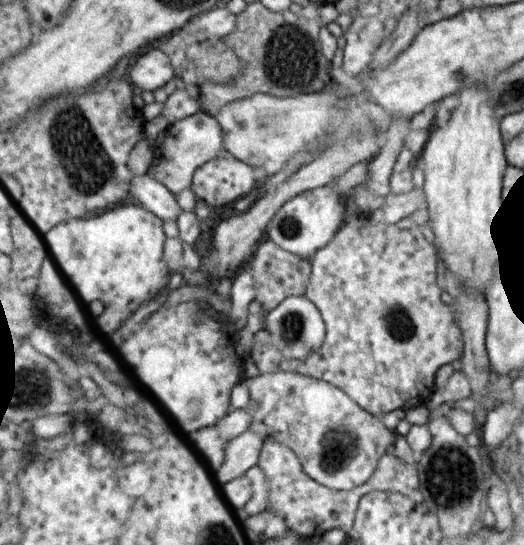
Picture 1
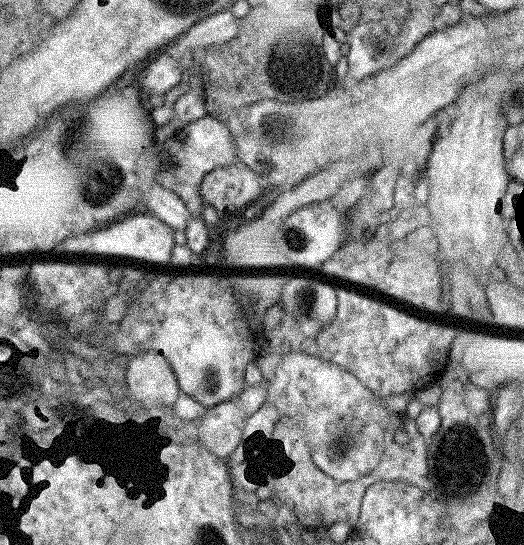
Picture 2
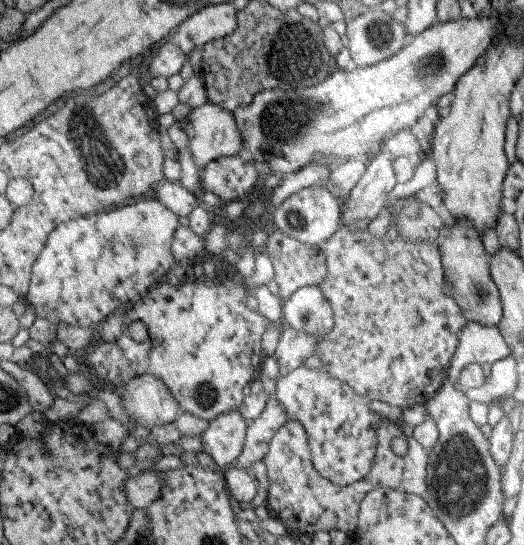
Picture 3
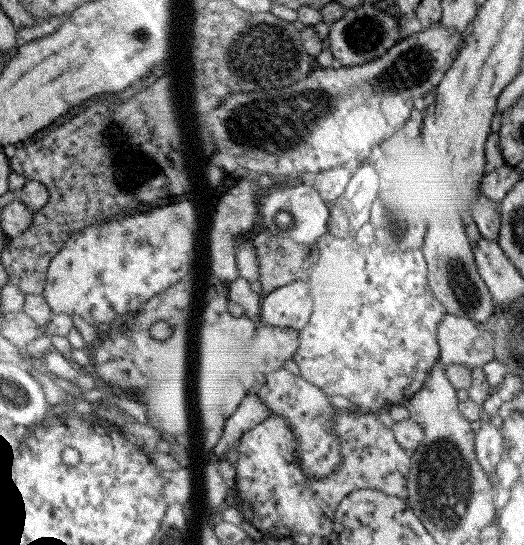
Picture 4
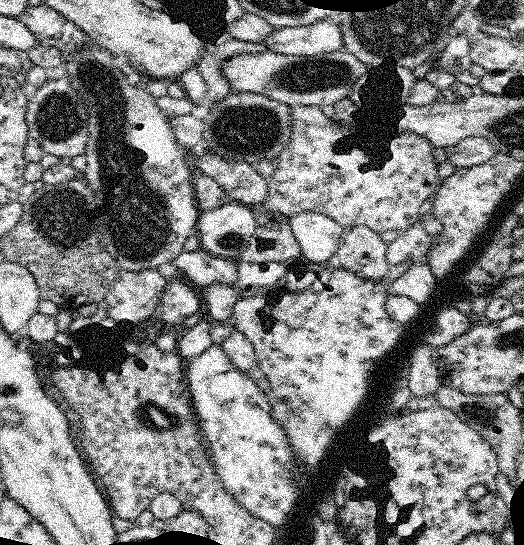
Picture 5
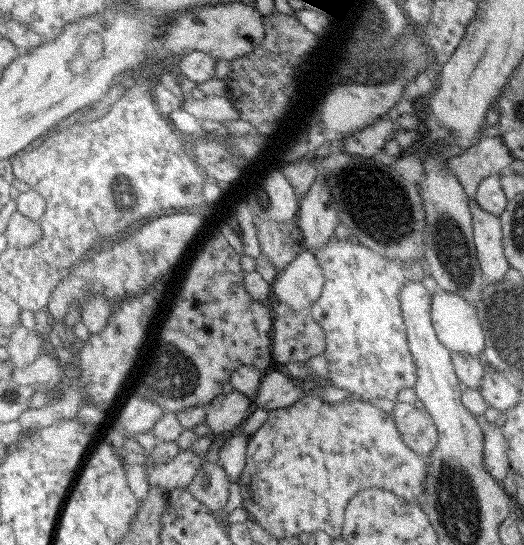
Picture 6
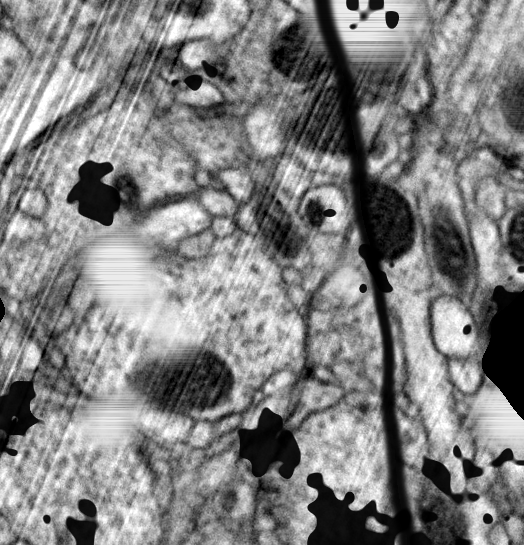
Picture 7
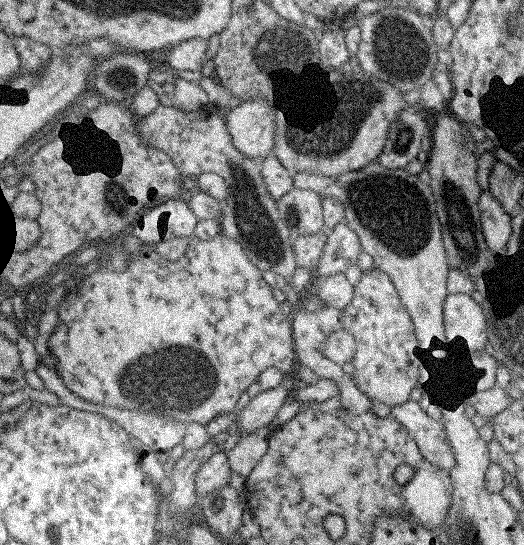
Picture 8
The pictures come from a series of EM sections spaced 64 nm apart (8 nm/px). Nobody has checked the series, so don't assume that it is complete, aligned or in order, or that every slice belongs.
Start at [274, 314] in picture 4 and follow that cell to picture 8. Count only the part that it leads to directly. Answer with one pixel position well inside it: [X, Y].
[336, 291]

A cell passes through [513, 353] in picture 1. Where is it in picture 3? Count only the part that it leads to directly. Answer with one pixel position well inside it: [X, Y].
[519, 289]

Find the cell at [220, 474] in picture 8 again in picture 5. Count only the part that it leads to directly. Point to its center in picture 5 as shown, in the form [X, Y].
[424, 377]

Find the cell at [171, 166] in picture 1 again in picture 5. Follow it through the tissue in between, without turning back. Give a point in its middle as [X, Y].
[134, 298]

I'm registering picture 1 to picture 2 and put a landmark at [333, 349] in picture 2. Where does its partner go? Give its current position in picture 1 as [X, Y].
[323, 368]

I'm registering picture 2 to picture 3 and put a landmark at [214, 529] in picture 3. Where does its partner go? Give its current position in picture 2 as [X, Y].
[215, 521]

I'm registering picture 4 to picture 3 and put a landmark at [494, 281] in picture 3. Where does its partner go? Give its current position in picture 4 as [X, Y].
[480, 281]

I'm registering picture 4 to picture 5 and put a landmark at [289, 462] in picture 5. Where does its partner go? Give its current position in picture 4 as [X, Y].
[111, 303]

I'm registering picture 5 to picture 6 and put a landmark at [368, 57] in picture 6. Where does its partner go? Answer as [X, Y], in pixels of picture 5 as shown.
[100, 108]

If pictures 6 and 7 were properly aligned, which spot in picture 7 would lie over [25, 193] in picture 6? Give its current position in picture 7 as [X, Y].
[27, 189]

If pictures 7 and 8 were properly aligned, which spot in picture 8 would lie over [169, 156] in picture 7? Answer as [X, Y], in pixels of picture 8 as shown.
[155, 158]

